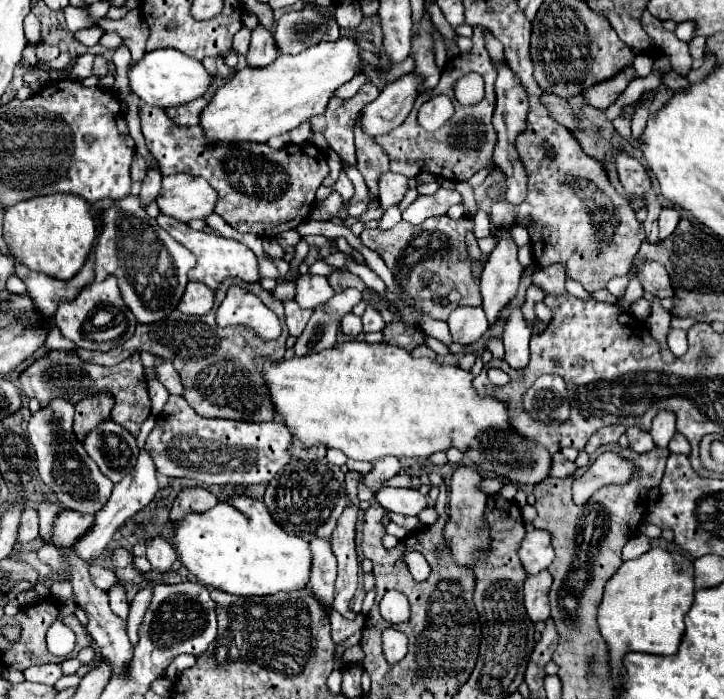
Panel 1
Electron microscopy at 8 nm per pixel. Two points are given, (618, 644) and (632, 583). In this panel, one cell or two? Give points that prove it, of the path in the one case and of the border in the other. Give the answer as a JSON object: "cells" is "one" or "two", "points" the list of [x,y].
{"cells":"one","points":[[624,635],[624,626]]}

